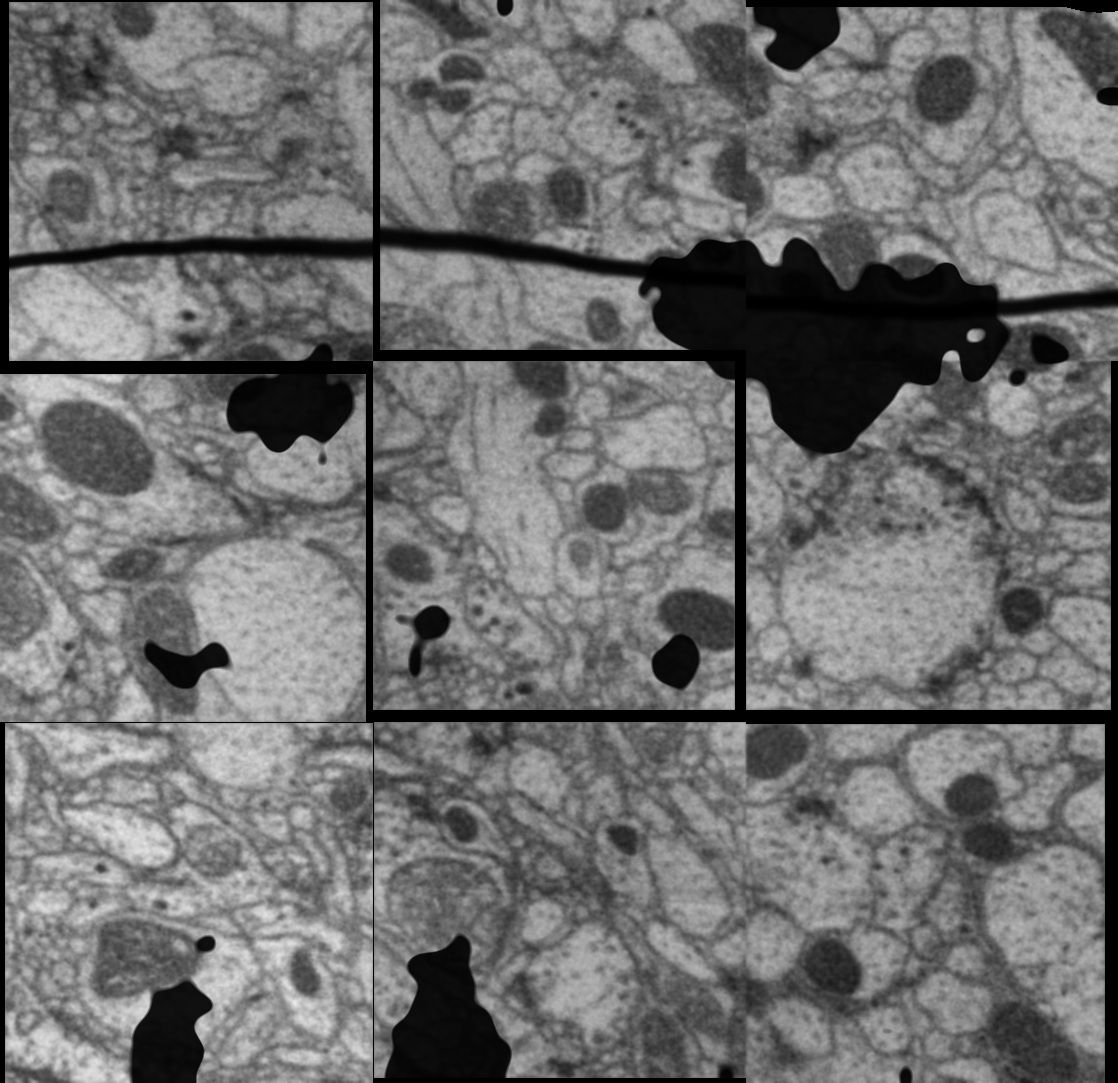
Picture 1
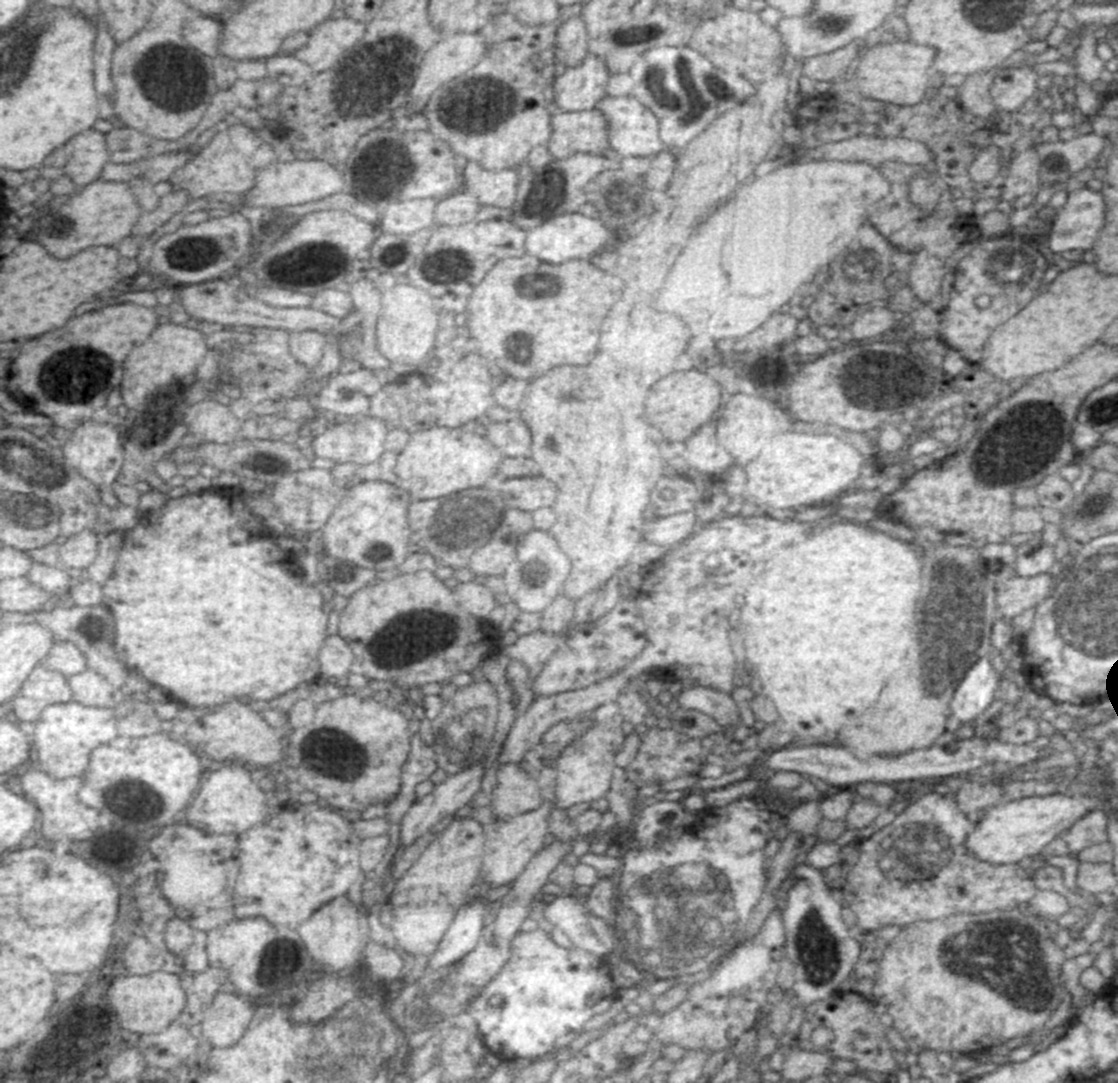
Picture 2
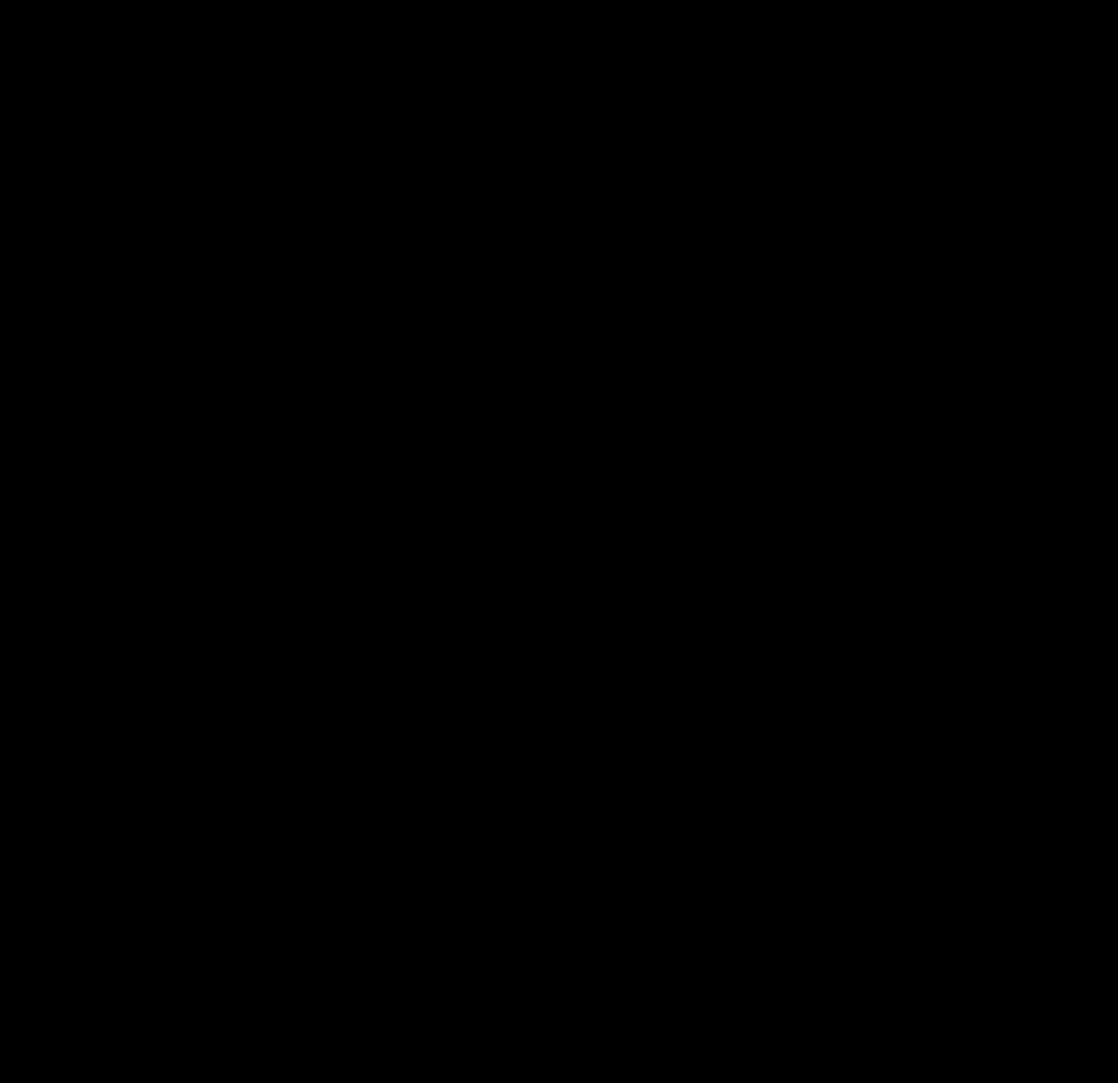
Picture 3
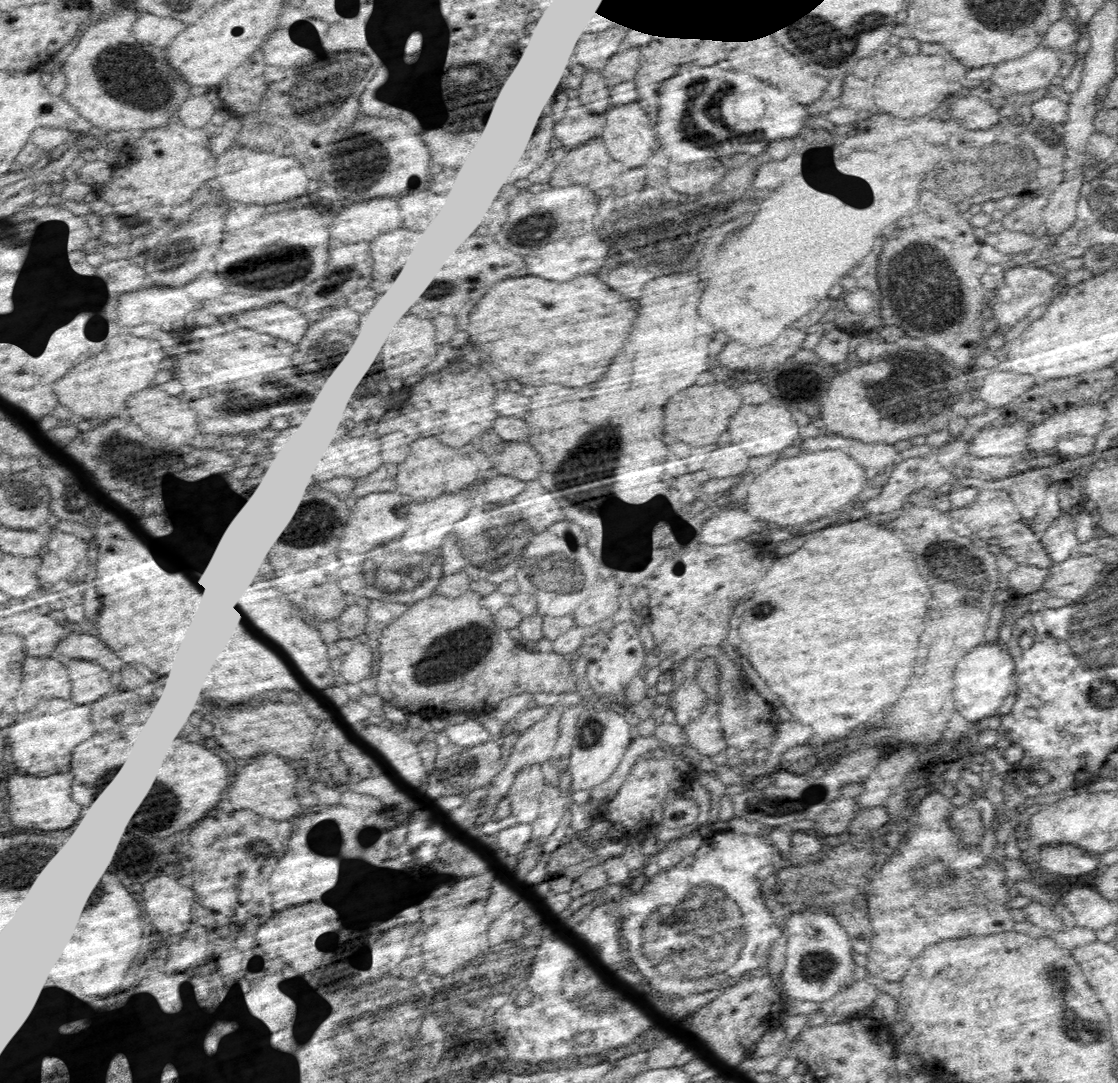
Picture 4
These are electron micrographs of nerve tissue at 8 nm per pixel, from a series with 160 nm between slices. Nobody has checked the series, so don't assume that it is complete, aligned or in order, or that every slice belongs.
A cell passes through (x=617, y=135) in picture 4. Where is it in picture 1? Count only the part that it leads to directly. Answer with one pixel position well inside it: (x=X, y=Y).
(x=485, y=135)

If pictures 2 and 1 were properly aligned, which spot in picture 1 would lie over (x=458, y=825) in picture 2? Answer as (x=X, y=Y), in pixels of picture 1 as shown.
(x=660, y=815)

